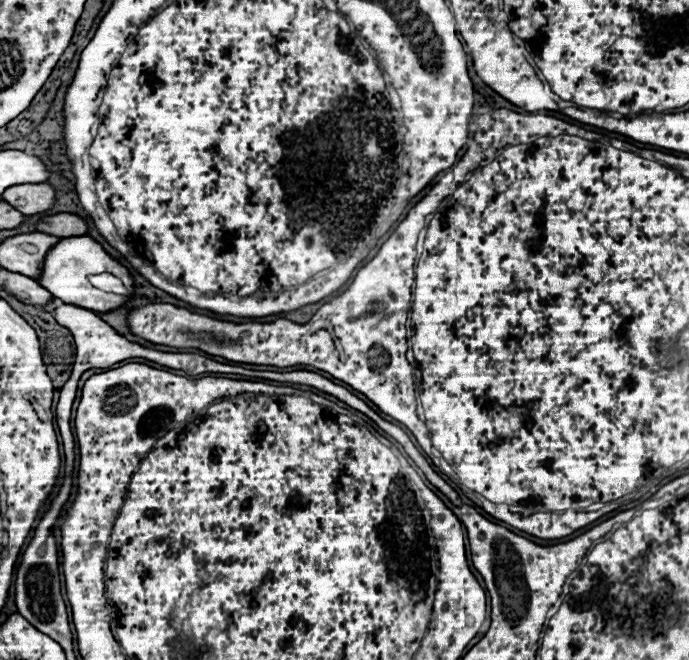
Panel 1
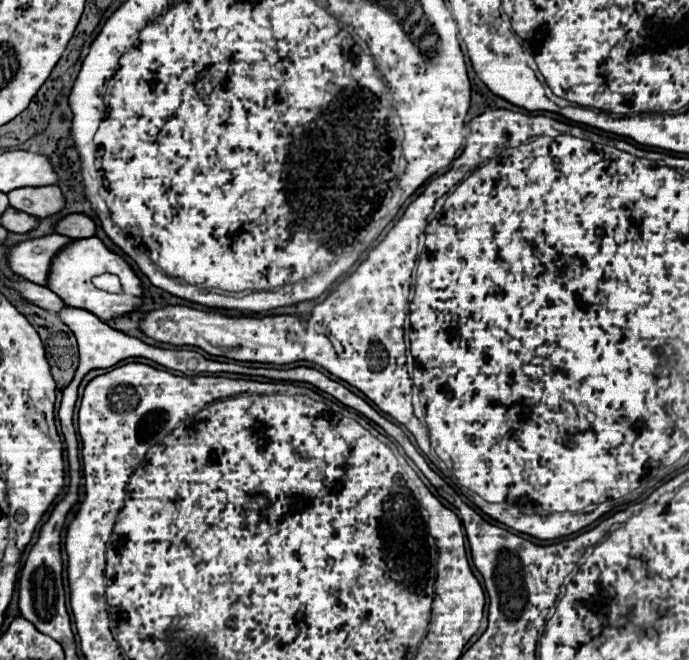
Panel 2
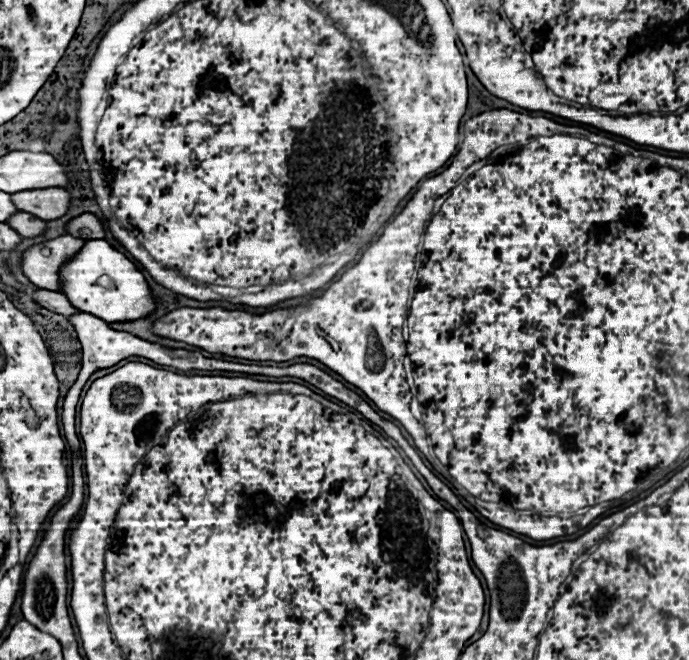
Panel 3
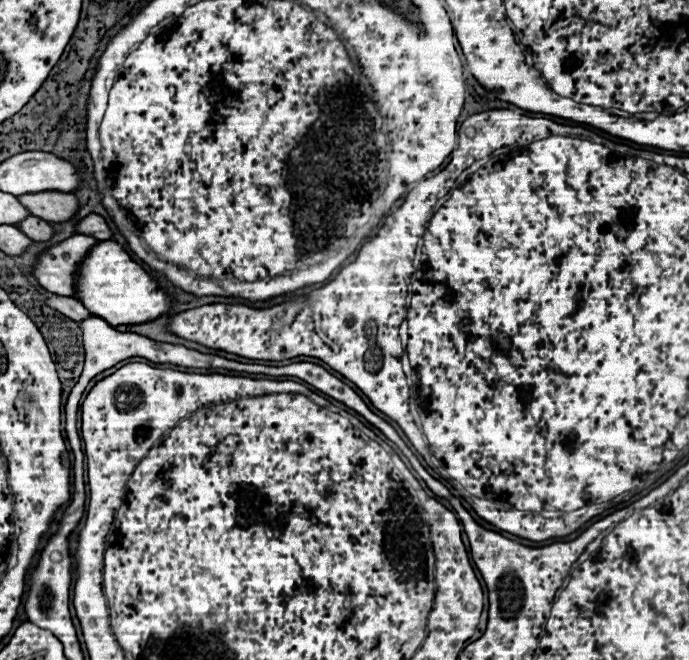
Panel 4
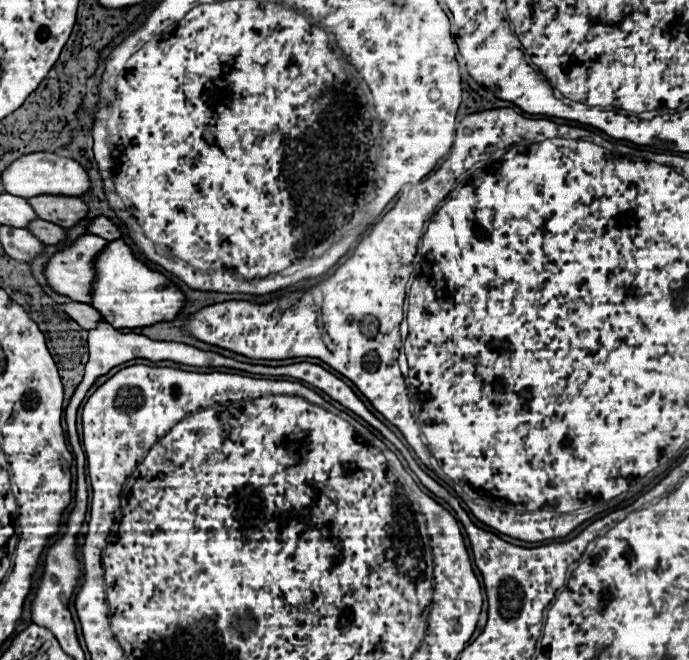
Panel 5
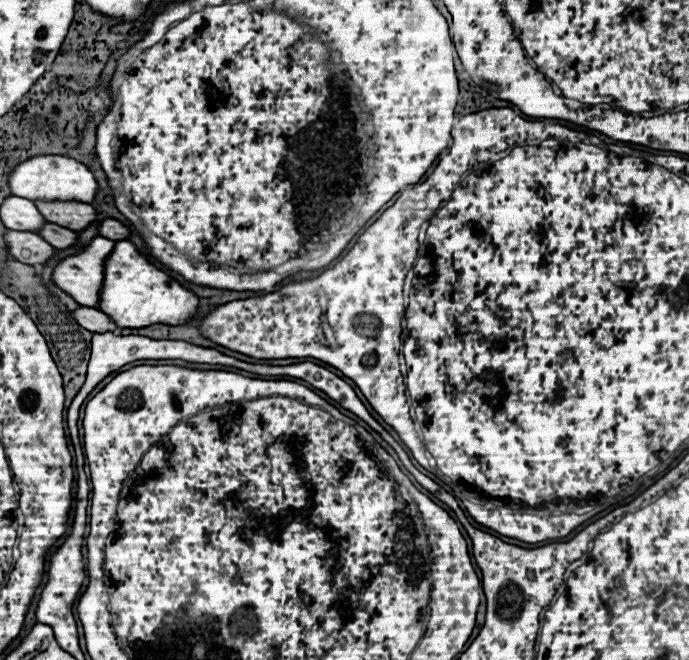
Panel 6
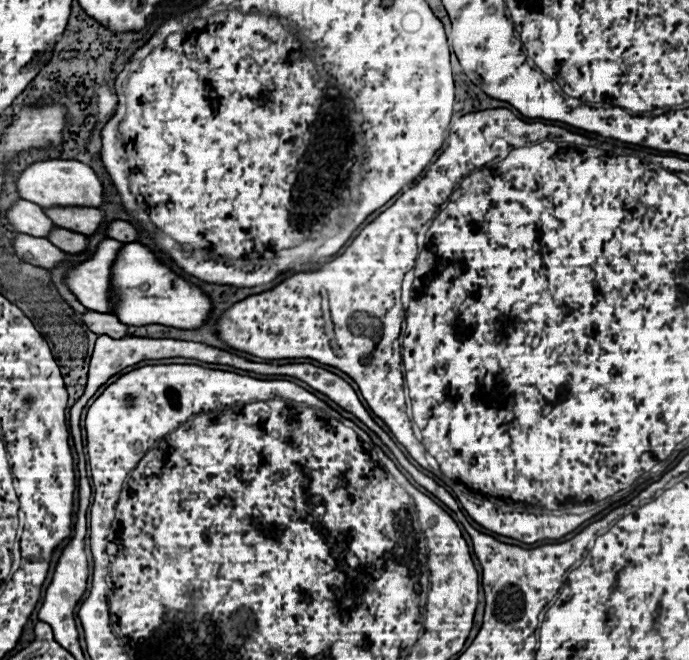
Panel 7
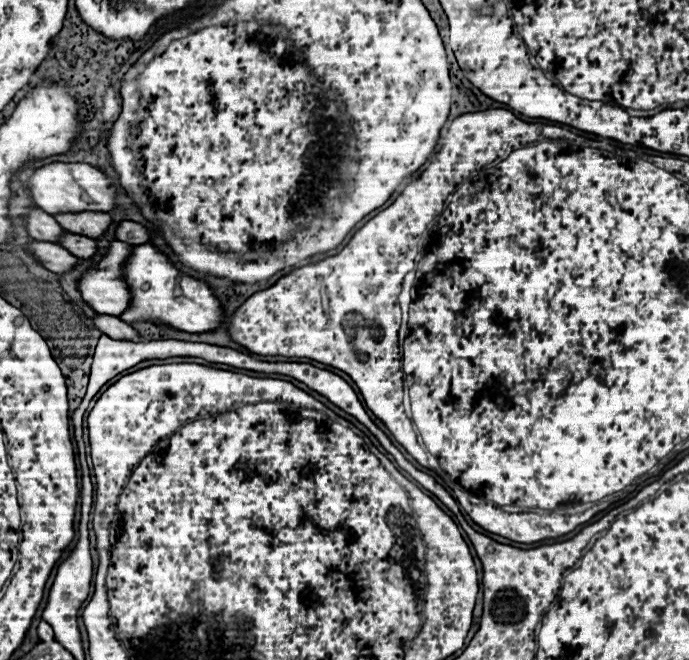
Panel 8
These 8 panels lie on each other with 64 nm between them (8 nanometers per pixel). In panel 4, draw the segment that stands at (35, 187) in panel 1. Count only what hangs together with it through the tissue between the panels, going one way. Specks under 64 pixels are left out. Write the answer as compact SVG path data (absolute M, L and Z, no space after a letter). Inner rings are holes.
M36 192L36 194L22 194L18 196L20 204L28 208L30 214L44 218L46 222L64 222L70 220L78 210L78 200L70 192Z

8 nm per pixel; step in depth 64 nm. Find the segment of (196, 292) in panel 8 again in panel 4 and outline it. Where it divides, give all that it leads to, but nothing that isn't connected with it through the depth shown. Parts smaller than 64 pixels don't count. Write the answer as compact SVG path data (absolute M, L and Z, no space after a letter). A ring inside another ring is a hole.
M112 240L94 244L80 262L76 270L76 300L112 326L144 324L170 310L170 296L158 288L158 280L152 280L152 276Z

